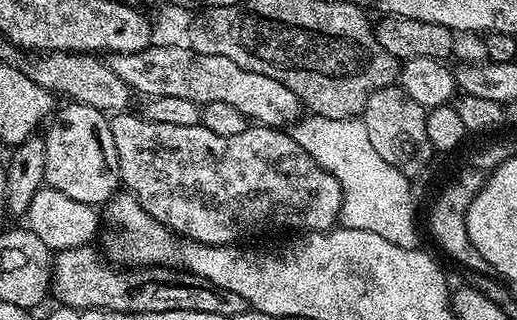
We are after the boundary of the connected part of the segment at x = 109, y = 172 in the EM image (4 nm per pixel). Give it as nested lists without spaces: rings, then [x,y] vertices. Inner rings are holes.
[[[72,102],[66,105],[66,108],[56,109],[52,117],[53,125],[51,120],[49,133],[43,141],[47,152],[45,184],[67,194],[68,198],[100,206],[109,195],[112,197],[118,191],[116,188],[121,184],[119,158],[115,150],[115,138],[111,138],[109,116],[95,110],[95,106]]]

